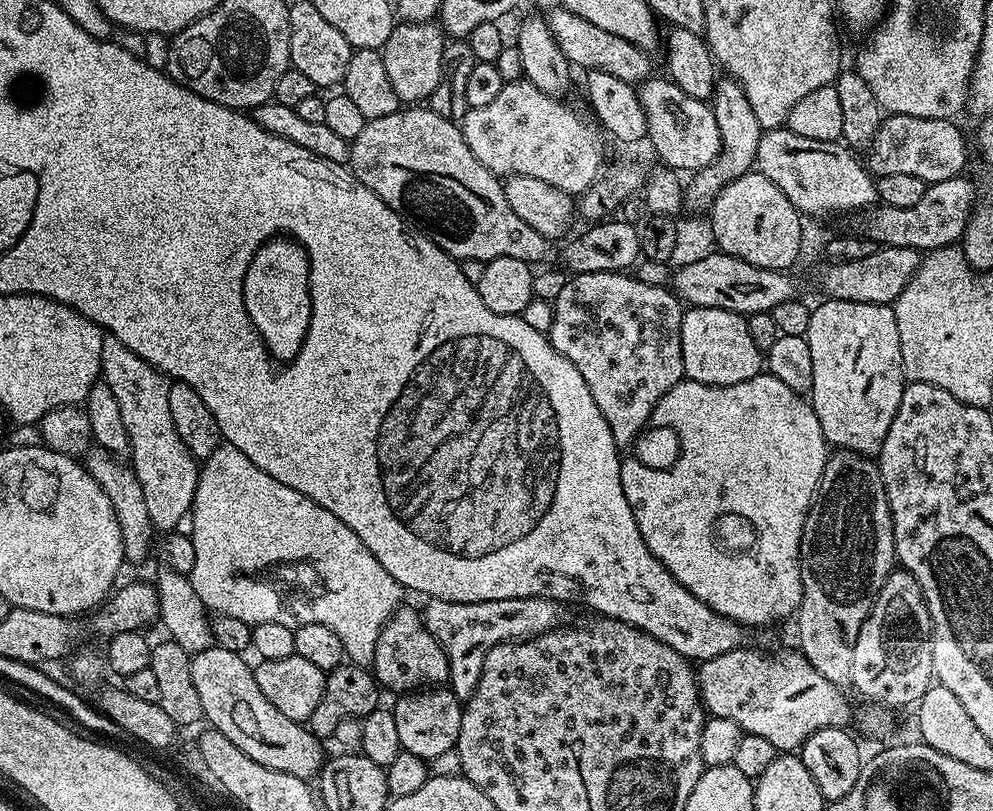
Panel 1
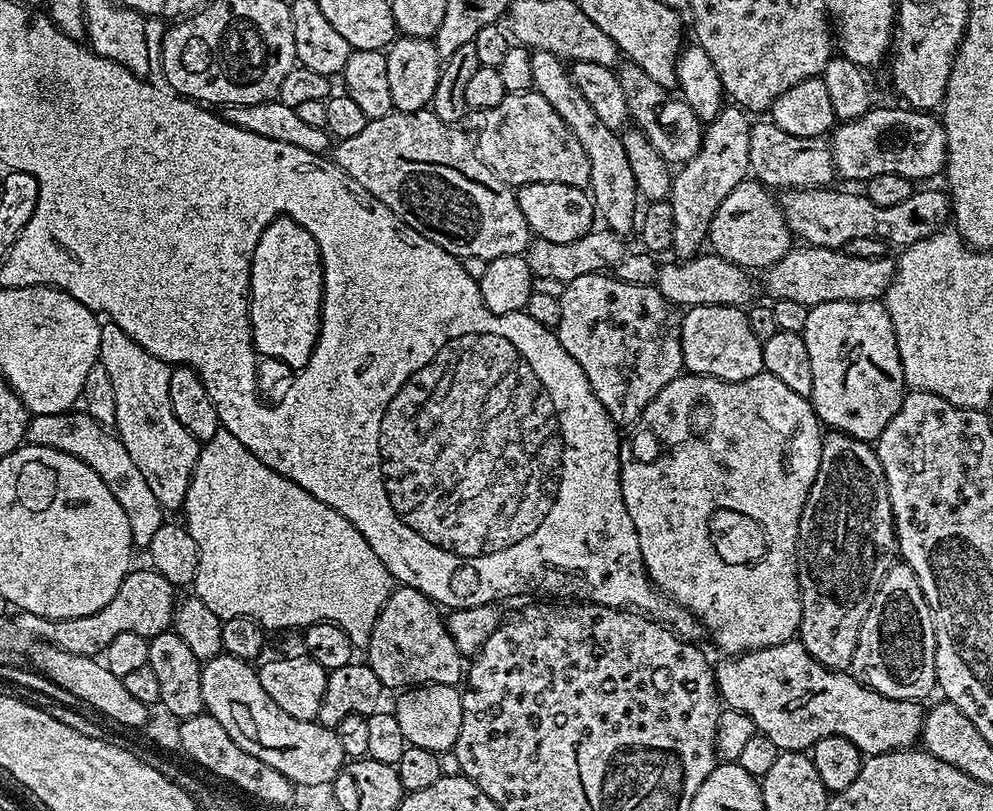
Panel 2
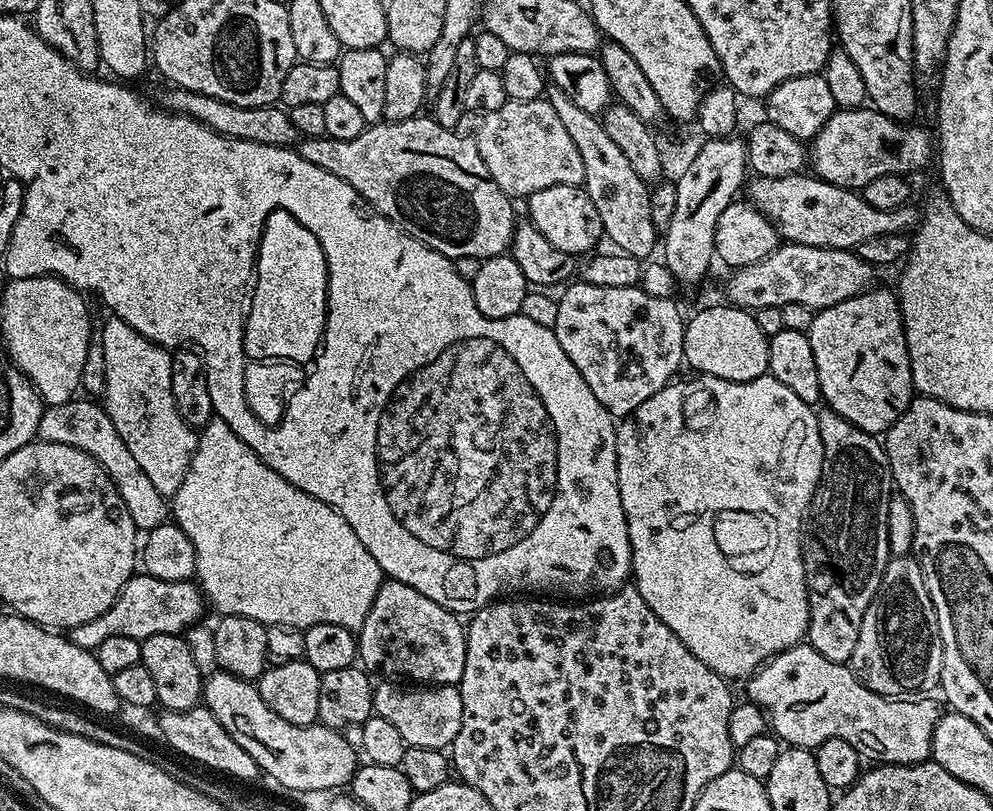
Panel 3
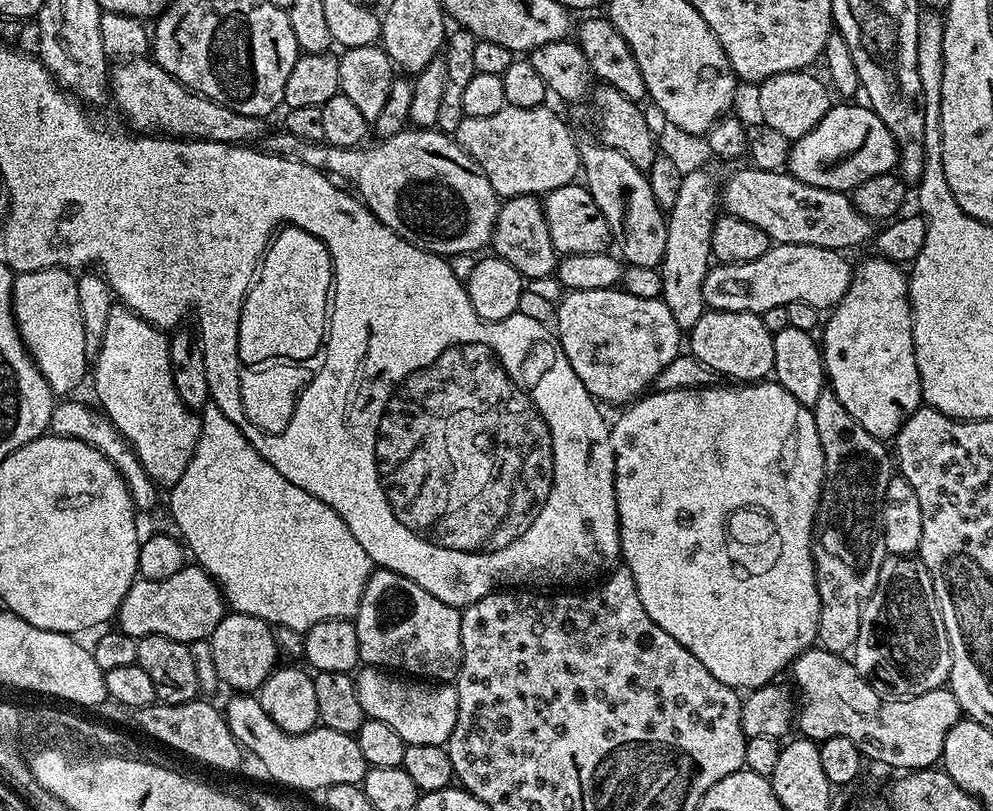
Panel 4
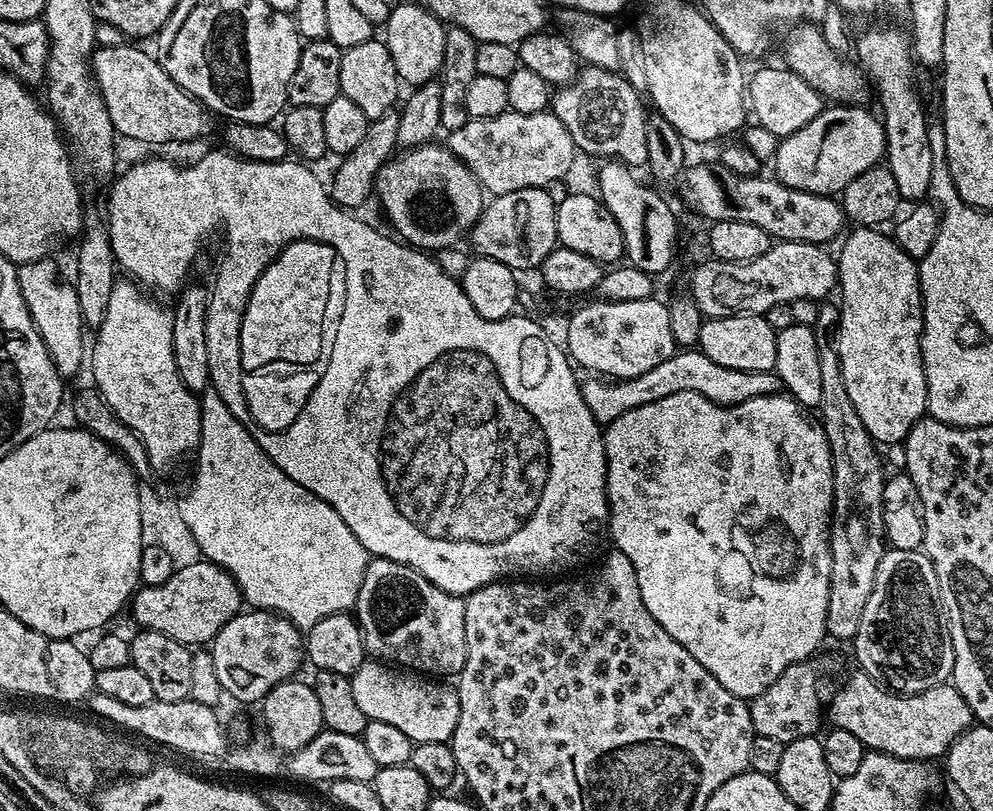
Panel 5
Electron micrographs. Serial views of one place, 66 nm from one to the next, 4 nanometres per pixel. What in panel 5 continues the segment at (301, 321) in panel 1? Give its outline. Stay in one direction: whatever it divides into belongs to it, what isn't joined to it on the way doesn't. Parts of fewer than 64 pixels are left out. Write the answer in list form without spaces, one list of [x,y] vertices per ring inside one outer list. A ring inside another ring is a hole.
[[[294,240],[283,245],[279,252],[281,254],[275,255],[257,276],[244,307],[239,334],[243,373],[280,364],[280,308],[290,310],[288,314],[304,312],[312,320],[318,318],[320,310],[328,312],[330,308],[328,300],[332,286],[332,260],[334,264],[331,246],[316,240]]]

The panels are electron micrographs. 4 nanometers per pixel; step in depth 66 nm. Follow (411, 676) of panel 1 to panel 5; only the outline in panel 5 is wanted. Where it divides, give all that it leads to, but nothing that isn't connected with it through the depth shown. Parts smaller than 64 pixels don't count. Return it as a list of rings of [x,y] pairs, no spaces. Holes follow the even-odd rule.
[[[381,556],[369,559],[366,574],[362,578],[362,590],[358,590],[354,615],[359,623],[360,632],[364,635],[364,651],[369,657],[401,670],[427,674],[432,678],[452,678],[464,669],[466,662],[464,600],[434,586],[434,582],[427,580],[409,564],[394,562]]]

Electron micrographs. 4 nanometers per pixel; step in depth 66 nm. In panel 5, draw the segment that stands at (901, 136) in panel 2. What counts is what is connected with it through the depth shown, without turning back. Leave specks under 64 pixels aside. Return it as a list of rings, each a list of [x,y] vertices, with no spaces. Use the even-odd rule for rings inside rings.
[[[825,106],[802,130],[794,130],[794,134],[783,137],[777,143],[774,165],[776,164],[775,179],[780,180],[786,186],[794,190],[806,190],[810,194],[819,196],[835,197],[844,191],[858,174],[864,174],[866,170],[877,167],[885,159],[884,147],[886,138],[884,137],[884,126],[879,115],[867,112],[860,106]]]

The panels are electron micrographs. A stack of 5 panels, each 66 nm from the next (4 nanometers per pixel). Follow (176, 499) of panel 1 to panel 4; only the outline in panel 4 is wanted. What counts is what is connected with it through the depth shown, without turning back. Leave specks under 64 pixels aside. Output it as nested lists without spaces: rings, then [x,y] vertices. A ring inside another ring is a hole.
[[[114,306],[106,322],[102,354],[94,365],[99,407],[136,452],[149,478],[164,490],[171,489],[186,474],[200,437],[199,415],[187,408],[174,390],[168,341],[161,329],[138,314]]]

